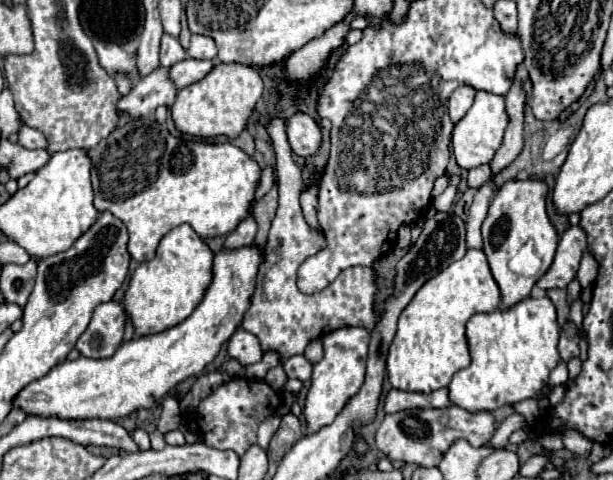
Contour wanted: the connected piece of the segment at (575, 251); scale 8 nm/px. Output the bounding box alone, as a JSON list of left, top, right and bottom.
[537,227,587,289]

